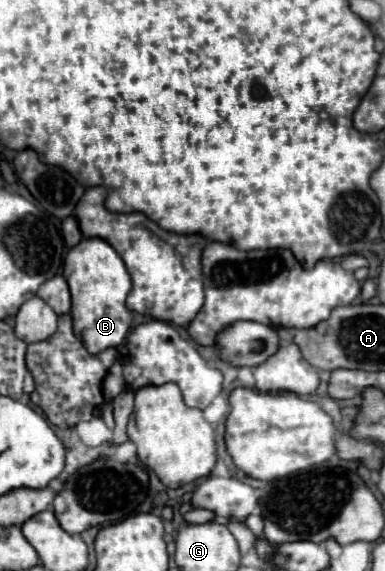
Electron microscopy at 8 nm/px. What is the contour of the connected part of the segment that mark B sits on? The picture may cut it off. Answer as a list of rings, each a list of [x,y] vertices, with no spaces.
[[[99,237],[83,239],[79,245],[69,249],[63,275],[69,283],[73,299],[71,315],[75,335],[83,339],[87,351],[99,353],[107,347],[121,345],[131,329],[131,311],[125,307],[125,299],[131,291],[131,277],[115,249]]]

